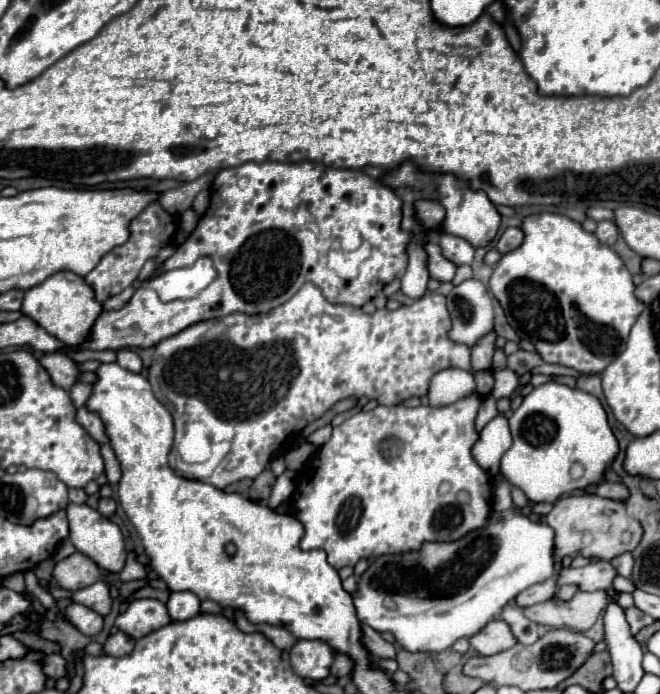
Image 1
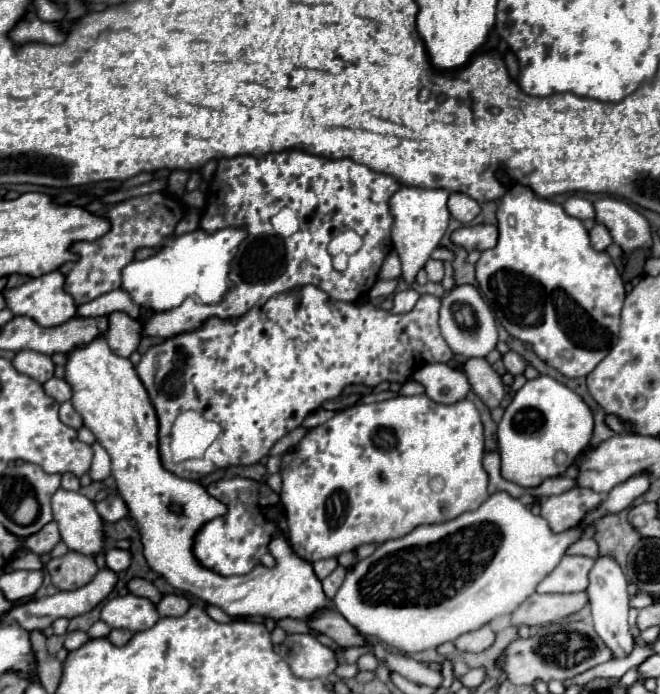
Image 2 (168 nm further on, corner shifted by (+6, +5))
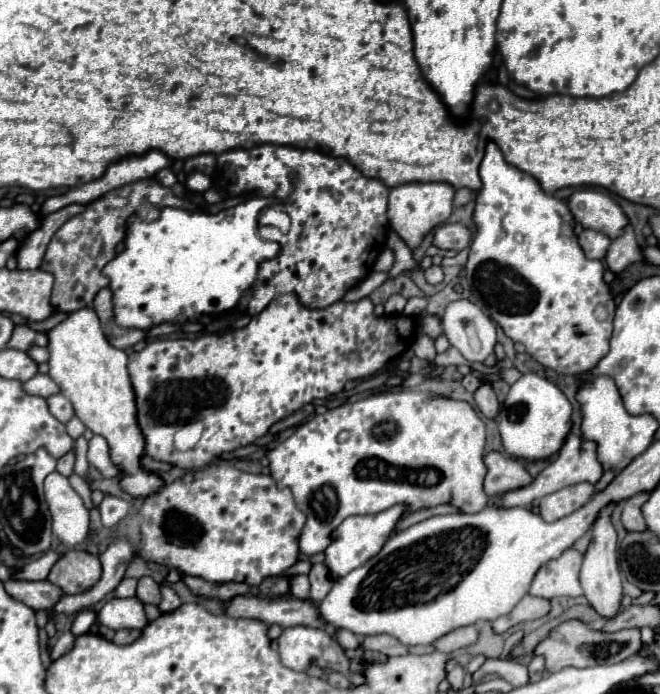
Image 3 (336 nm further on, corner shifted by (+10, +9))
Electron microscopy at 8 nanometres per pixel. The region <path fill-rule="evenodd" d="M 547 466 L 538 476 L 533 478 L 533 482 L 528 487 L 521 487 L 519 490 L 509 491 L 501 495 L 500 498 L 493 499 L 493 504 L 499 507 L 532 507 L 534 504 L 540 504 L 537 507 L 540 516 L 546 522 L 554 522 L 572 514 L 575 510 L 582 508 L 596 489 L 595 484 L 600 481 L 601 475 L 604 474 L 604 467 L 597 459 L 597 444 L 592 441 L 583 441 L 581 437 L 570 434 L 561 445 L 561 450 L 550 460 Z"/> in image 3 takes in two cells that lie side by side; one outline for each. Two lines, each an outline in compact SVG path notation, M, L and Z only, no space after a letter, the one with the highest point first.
M570 434L561 445L561 450L557 455L550 460L550 465L547 466L538 476L533 478L533 482L529 483L528 487L521 487L519 490L509 491L507 494L501 495L500 498L493 499L493 504L499 507L532 507L532 500L534 504L538 499L552 494L557 490L572 486L573 484L580 484L582 482L589 482L595 485L600 481L601 475L604 474L604 467L597 459L597 444L592 441L583 441L581 437Z
M589 482L573 484L538 499L537 505L540 504L540 508L537 507L537 510L546 522L554 522L582 508L595 491L595 485Z

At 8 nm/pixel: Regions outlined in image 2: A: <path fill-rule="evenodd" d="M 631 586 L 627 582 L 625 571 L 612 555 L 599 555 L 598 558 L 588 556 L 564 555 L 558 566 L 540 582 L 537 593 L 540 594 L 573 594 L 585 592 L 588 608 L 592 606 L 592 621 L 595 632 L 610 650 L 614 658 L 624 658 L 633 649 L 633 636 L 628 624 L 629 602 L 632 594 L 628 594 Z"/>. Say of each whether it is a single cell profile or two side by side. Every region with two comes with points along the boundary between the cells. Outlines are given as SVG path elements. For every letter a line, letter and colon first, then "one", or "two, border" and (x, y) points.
A: two, border (595, 560), (588, 570), (588, 583), (585, 591)

